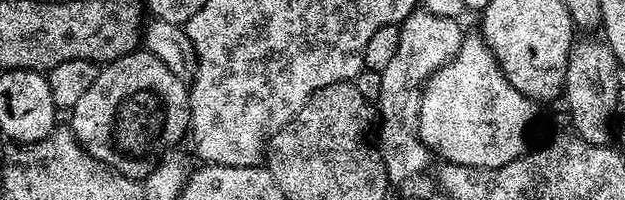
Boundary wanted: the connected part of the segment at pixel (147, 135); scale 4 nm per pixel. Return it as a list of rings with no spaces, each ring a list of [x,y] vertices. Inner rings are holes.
[[[139,49],[119,59],[113,59],[99,70],[96,81],[92,81],[88,93],[76,101],[69,112],[68,126],[77,137],[79,145],[96,161],[105,167],[111,167],[129,179],[139,181],[146,178],[156,169],[156,165],[178,142],[185,140],[190,125],[190,93],[187,84],[160,57],[151,51]]]

